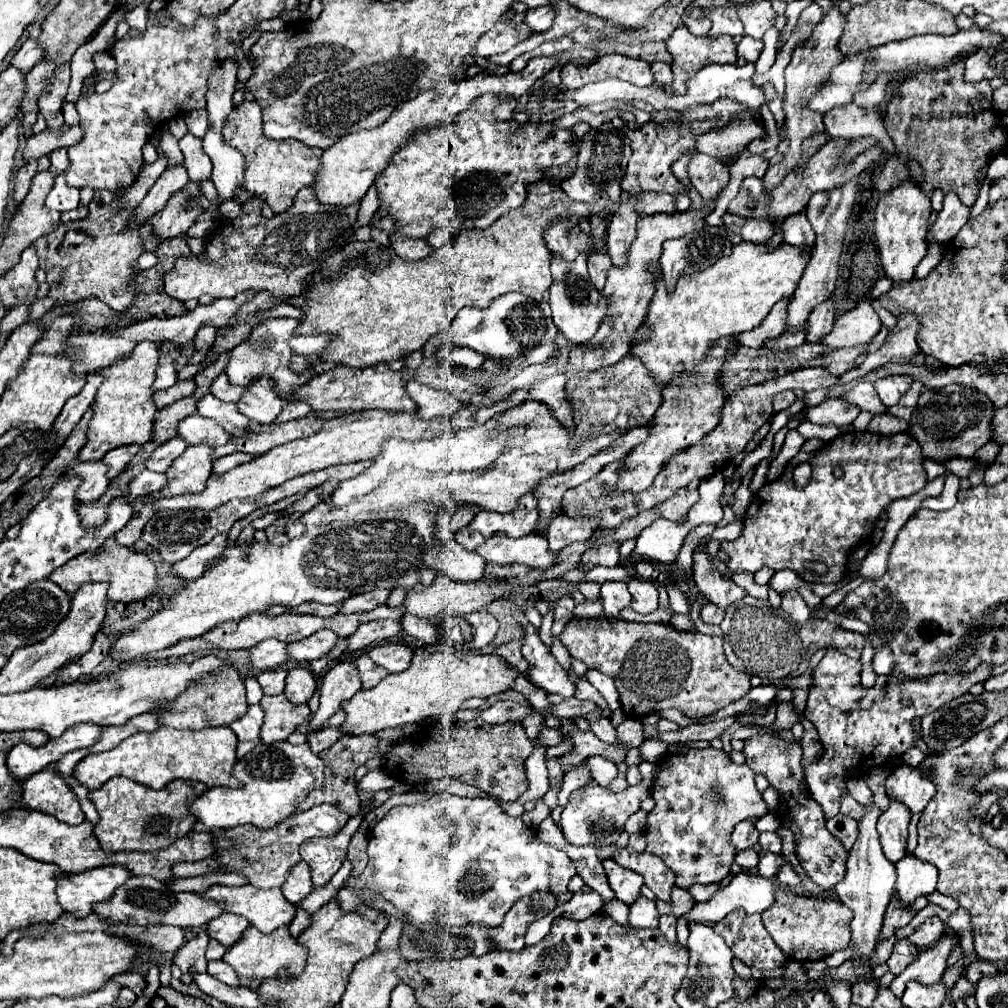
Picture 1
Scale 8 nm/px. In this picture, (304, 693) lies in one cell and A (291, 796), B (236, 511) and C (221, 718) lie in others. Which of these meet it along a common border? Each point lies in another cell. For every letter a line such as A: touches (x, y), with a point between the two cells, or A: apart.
A: apart
B: apart
C: apart

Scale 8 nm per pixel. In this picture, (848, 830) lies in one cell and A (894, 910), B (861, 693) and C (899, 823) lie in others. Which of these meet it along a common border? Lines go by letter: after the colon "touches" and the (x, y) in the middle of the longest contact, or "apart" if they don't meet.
A: apart
B: touches (832, 816)
C: apart

